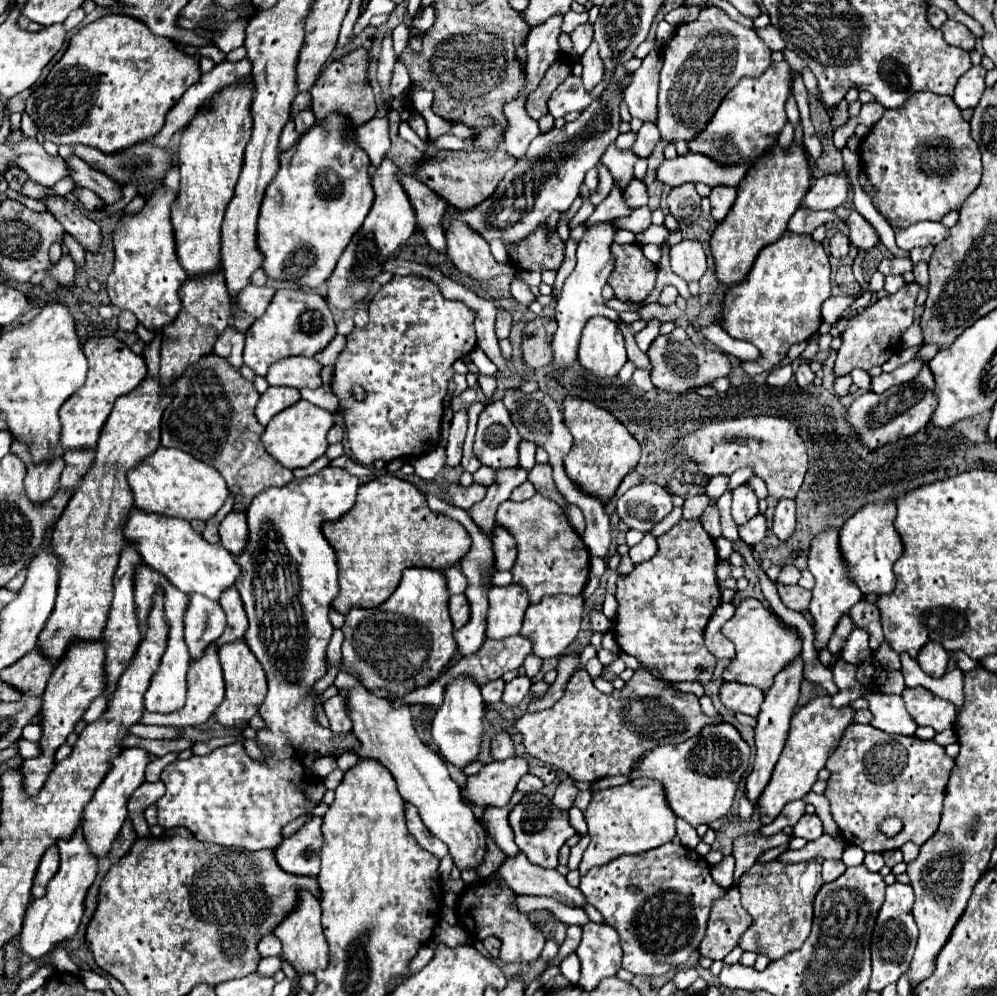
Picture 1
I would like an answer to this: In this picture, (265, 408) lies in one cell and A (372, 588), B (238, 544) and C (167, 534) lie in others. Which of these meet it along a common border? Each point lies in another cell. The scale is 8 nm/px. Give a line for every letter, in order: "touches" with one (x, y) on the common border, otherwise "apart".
A: apart
B: apart
C: apart

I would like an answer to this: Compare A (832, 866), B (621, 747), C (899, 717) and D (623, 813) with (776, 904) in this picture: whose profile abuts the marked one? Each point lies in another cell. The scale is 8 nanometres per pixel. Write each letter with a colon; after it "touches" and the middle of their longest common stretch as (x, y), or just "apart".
A: touches (820, 873)
B: apart
C: apart
D: apart

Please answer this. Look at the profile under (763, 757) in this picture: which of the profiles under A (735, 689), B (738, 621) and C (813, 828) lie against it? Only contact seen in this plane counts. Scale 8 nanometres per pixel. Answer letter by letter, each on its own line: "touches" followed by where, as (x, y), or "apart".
A: touches (761, 704)
B: touches (780, 671)
C: apart

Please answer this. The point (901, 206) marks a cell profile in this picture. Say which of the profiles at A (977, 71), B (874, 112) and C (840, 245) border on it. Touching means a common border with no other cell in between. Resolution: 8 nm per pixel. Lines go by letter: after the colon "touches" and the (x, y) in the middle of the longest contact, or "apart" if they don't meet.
A: touches (956, 103)
B: touches (878, 119)
C: apart

